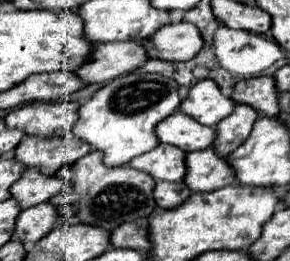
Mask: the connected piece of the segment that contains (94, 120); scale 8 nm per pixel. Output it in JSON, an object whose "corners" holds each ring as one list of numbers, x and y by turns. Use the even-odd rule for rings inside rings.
{"corners":[[129,72,125,76,119,76,111,82,107,82,103,88,99,88,89,102,85,102,79,110,79,120,75,122,71,134,79,140,89,142,93,148,105,152,105,164,107,166,125,166,139,154,145,154,159,146,157,138,157,124,165,120,169,114,173,114,181,104,179,96,179,84,173,78,167,78,163,74,147,74,147,72]]}

